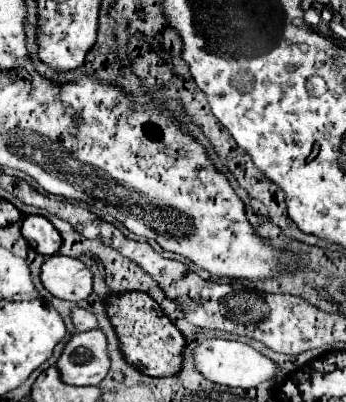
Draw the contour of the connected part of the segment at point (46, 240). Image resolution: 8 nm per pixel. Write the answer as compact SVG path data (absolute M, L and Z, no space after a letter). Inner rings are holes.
M27 215L23 219L21 235L29 243L29 247L33 247L43 257L51 257L61 247L59 231L45 217L39 215Z

